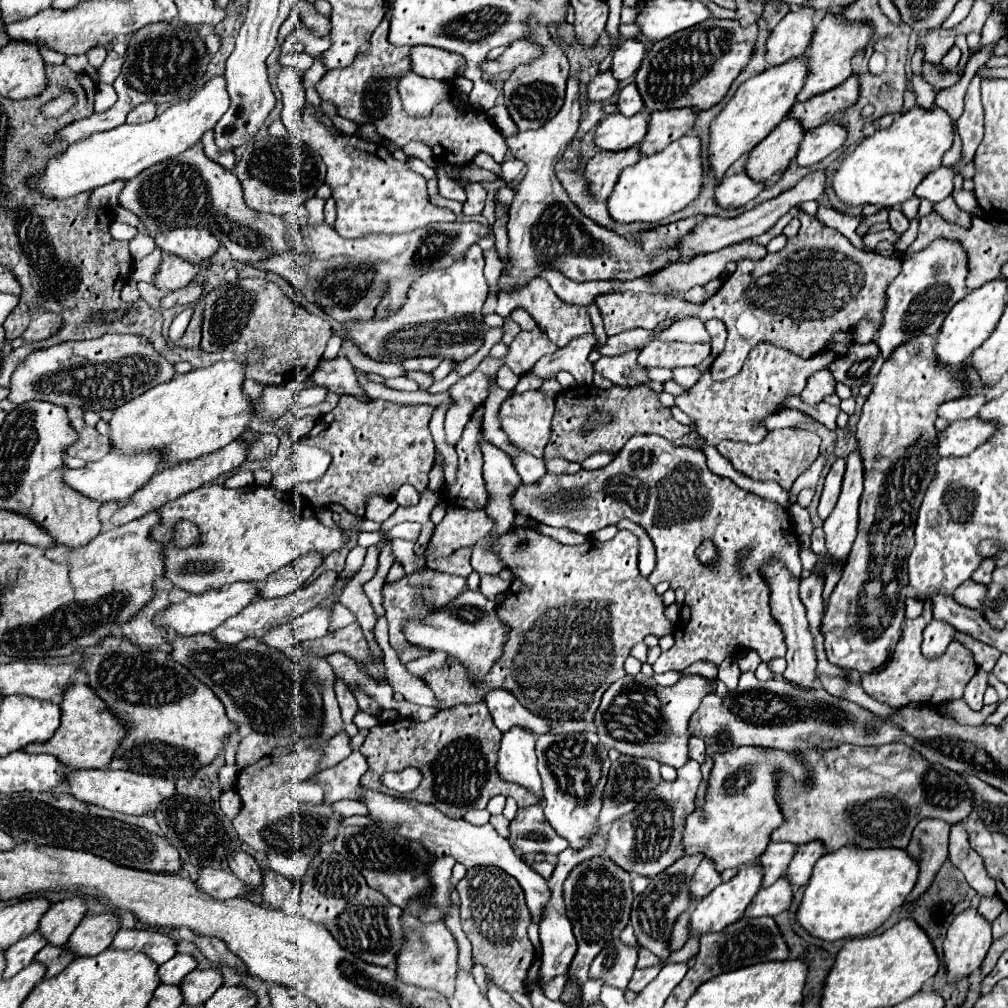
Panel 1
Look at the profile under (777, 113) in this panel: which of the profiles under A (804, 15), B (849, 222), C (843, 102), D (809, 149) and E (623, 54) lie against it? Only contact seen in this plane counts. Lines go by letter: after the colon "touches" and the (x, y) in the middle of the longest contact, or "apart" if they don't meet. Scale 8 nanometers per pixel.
A: touches (787, 61)
B: apart
C: touches (792, 107)
D: apart
E: apart

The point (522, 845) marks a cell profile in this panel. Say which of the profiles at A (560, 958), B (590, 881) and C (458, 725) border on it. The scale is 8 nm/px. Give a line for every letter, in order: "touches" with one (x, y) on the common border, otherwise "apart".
A: touches (561, 851)
B: apart
C: touches (530, 805)

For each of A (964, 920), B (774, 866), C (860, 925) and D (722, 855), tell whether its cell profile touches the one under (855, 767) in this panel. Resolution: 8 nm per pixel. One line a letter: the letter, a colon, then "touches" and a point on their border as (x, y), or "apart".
A: apart
B: touches (786, 841)
C: touches (865, 847)
D: touches (779, 801)

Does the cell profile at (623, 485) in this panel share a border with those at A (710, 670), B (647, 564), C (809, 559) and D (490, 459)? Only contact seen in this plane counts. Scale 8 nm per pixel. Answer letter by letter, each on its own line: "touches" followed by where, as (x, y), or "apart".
A: touches (701, 660)
B: touches (654, 546)
C: touches (800, 558)
D: touches (511, 498)

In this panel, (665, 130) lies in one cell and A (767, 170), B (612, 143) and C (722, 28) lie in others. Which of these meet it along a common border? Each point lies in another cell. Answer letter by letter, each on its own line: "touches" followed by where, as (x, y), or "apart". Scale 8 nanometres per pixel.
A: apart
B: touches (648, 127)
C: touches (677, 107)

